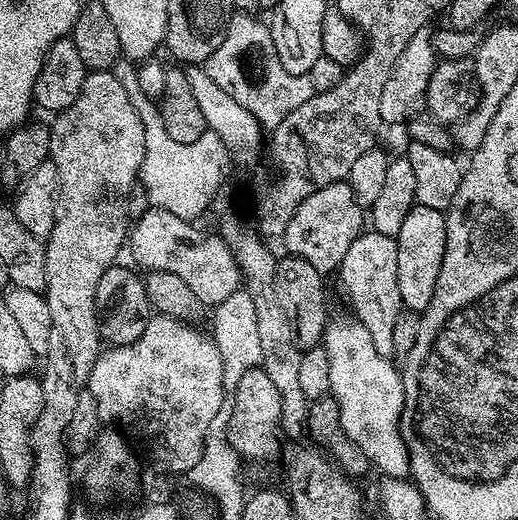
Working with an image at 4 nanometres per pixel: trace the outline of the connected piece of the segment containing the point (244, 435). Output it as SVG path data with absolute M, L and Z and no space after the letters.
M254 368L243 373L243 378L239 380L236 388L231 393L231 403L227 436L230 437L231 447L233 447L238 457L245 462L246 460L249 462L267 462L271 458L276 459L280 455L283 445L281 401L279 400L279 390L275 388L275 384L271 384L267 372L260 368Z

